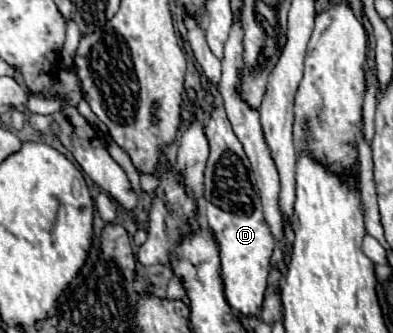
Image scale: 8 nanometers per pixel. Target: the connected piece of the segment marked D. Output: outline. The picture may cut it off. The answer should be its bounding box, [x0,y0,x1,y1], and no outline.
[204,97,274,315]

